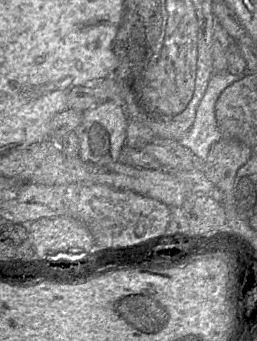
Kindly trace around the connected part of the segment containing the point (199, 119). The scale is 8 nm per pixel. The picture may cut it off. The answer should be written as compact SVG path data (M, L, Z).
M228 71L212 74L197 107L191 128L178 141L202 161L206 160L211 146L222 137L215 117L215 104L223 90L241 76L233 75Z

